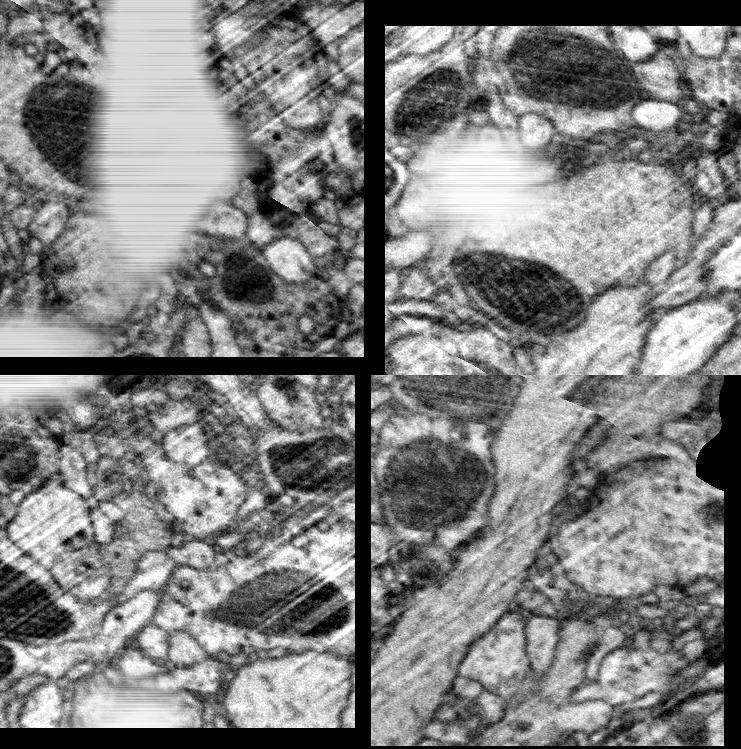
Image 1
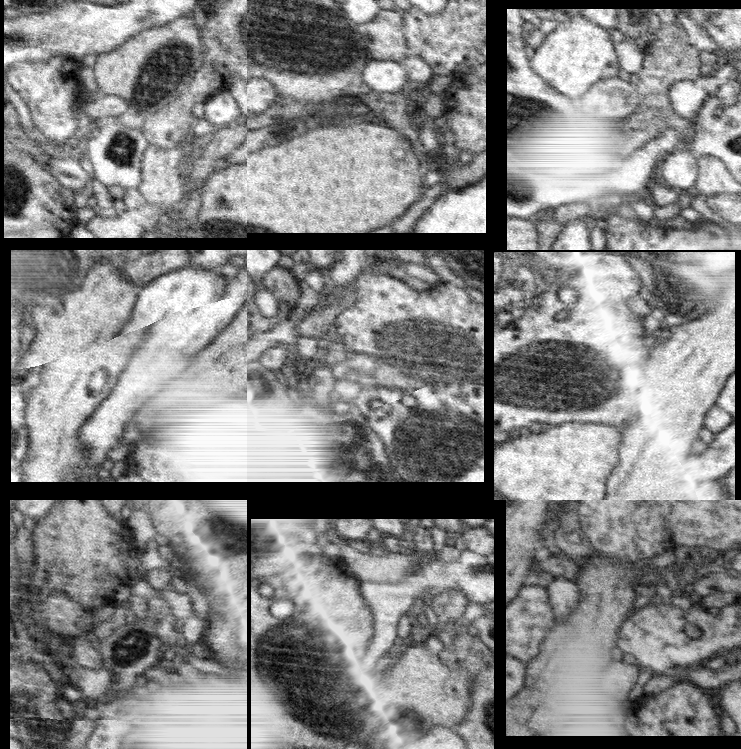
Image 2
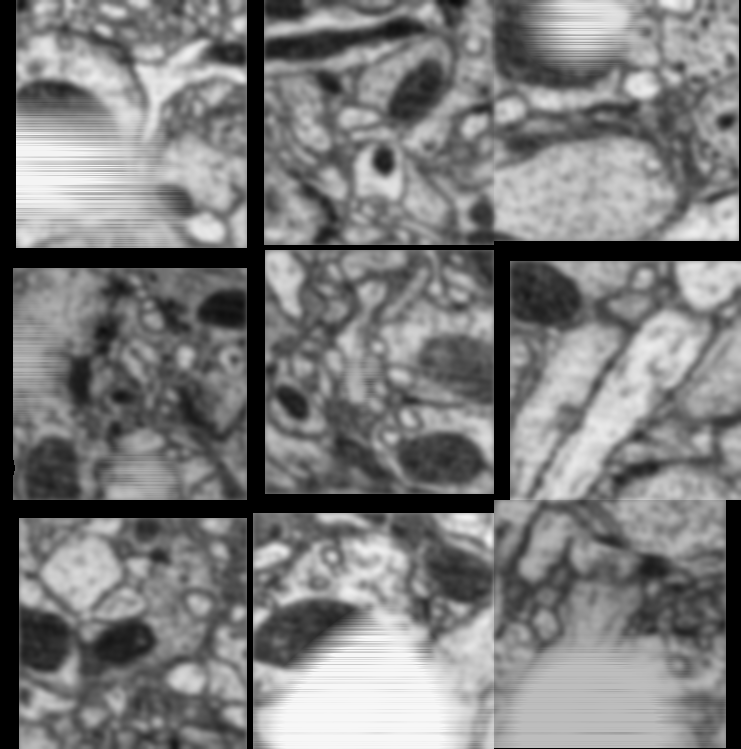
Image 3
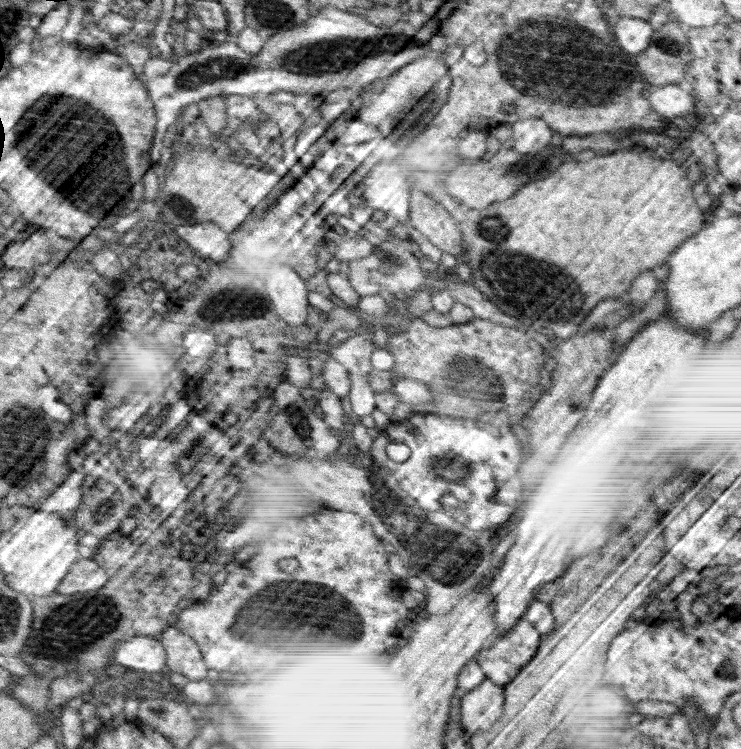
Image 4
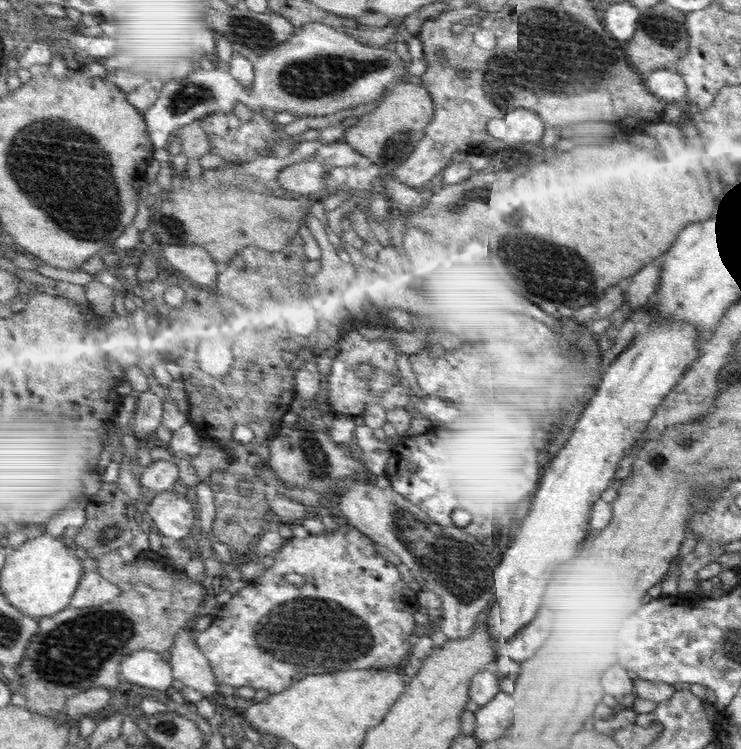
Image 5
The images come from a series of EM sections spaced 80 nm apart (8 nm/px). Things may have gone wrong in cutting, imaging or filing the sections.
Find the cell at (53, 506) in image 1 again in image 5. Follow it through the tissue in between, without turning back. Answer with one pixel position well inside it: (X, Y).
(39, 578)

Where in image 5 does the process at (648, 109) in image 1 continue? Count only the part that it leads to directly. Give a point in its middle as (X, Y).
(667, 85)

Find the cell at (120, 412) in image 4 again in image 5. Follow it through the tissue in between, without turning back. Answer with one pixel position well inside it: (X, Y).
(148, 415)

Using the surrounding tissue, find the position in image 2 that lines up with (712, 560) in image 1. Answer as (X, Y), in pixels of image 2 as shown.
(735, 526)

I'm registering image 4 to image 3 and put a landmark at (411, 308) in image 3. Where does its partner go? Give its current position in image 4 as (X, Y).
(414, 320)

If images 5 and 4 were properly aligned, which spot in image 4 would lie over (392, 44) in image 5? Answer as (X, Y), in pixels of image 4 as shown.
(403, 24)

